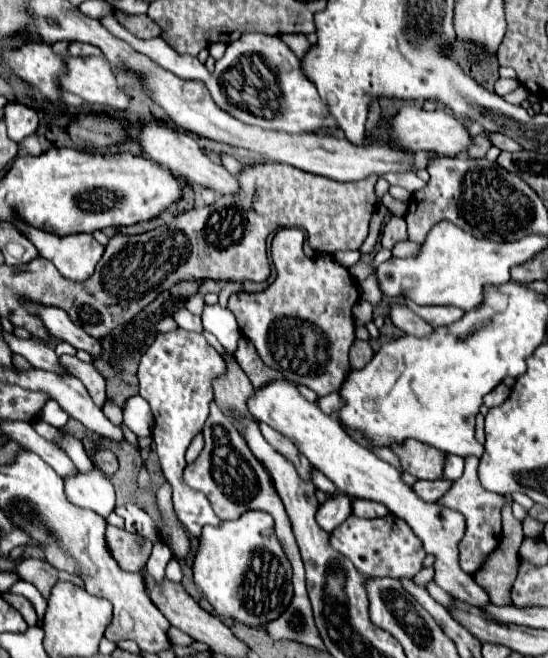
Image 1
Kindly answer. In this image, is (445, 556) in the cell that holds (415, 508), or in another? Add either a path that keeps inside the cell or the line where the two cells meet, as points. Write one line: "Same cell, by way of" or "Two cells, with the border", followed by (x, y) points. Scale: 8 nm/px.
Same cell, by way of (436, 531)

